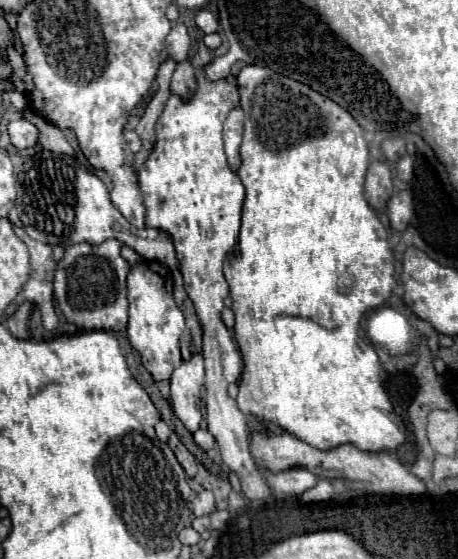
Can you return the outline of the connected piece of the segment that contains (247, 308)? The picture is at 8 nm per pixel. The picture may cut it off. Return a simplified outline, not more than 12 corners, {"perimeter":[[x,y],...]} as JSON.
{"perimeter":[[237,76],[237,404],[331,450],[405,424],[355,118]]}

